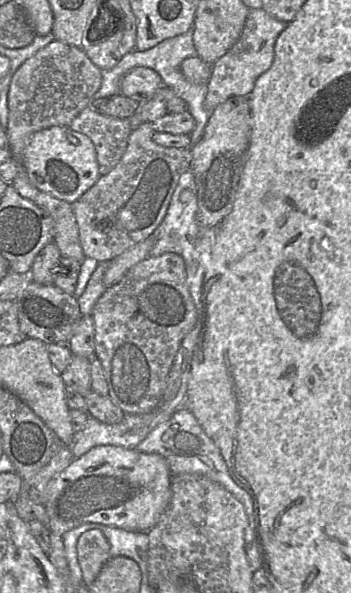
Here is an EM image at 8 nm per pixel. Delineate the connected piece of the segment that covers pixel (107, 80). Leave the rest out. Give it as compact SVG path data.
M191 25L191 27L185 33L163 40L148 50L133 50L125 54L116 66L109 70L101 71L102 83L98 91L93 95L92 100L112 95L121 95L120 82L122 77L128 71L135 67L151 68L160 75L164 86L171 89L177 97L181 98L186 102L188 112L193 116L195 121L195 127L190 133L189 149L192 148L200 140L204 132L205 126L212 113L212 111L208 111L204 105L208 89L208 83L194 84L187 80L183 73L180 71L180 65L184 59L188 57L198 56L192 39L193 30L194 25Z

